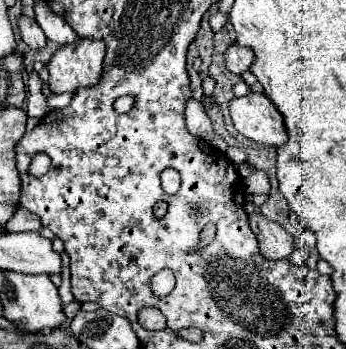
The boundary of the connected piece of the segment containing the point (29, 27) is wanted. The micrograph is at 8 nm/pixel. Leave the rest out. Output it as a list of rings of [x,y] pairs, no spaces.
[[[21,16],[21,18],[19,18],[19,30],[21,30],[23,42],[25,42],[31,50],[37,52],[37,50],[43,50],[43,48],[45,48],[47,38],[45,38],[43,30],[39,28],[39,24],[37,24],[35,20],[31,20],[31,18],[27,18],[27,16]]]

